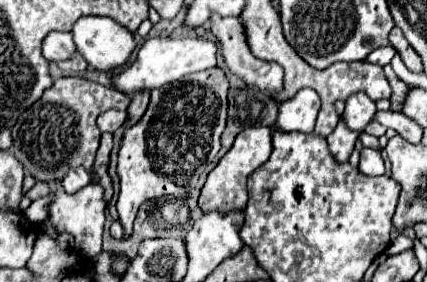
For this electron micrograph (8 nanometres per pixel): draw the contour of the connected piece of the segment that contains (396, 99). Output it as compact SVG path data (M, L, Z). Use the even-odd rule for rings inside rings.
M386 65L386 67L384 67L384 71L386 71L386 79L388 79L390 87L392 87L390 109L392 109L392 111L400 111L400 109L402 109L402 103L406 101L406 95L408 95L408 85L406 85L404 81L400 81L400 79L398 79L398 75L392 71L392 67L390 67L390 65Z

